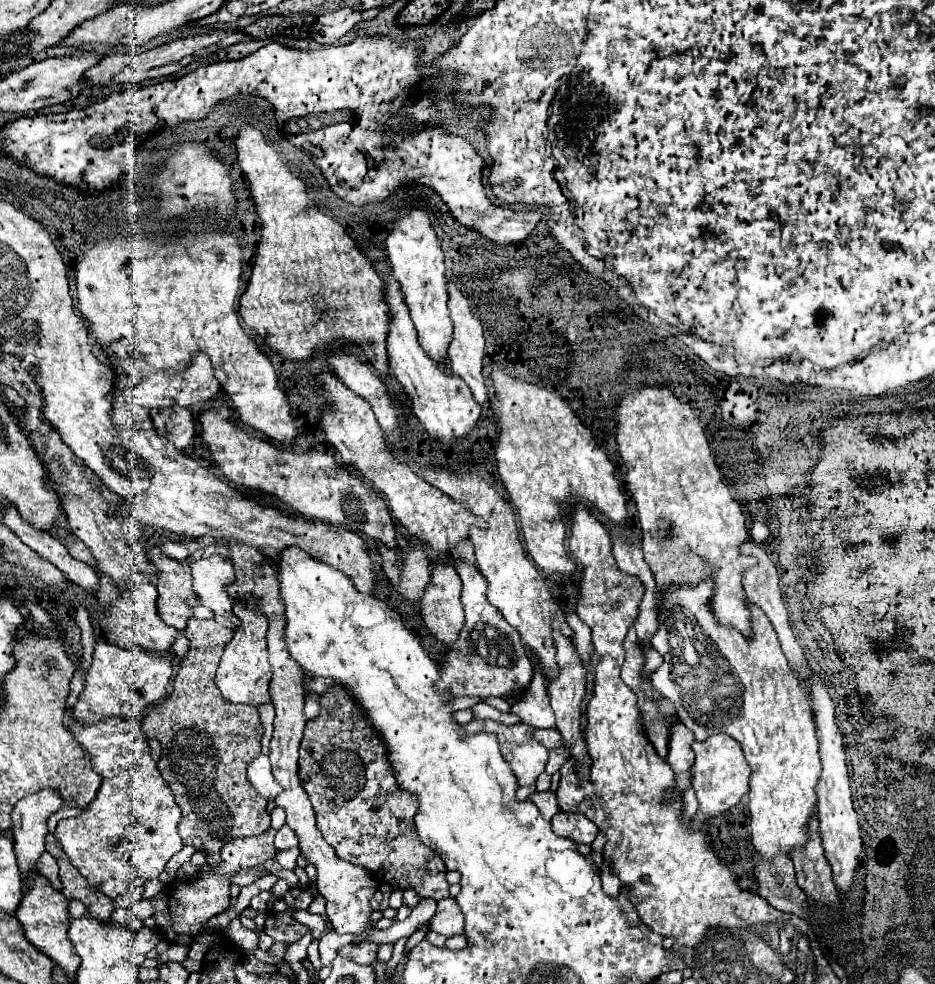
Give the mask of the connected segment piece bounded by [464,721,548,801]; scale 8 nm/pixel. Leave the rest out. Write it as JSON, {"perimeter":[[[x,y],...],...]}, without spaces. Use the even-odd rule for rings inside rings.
{"perimeter":[[[470,721],[470,723],[464,725],[464,731],[466,733],[484,733],[484,731],[496,733],[498,743],[500,743],[500,753],[506,759],[506,763],[512,767],[514,777],[518,779],[518,791],[516,791],[516,799],[518,801],[526,801],[528,795],[536,791],[536,779],[546,769],[548,751],[546,751],[546,747],[542,747],[538,741],[532,739],[534,727],[522,725],[522,723],[512,725],[512,727],[506,727],[506,725],[500,725],[500,723],[494,723],[494,721]]]}

